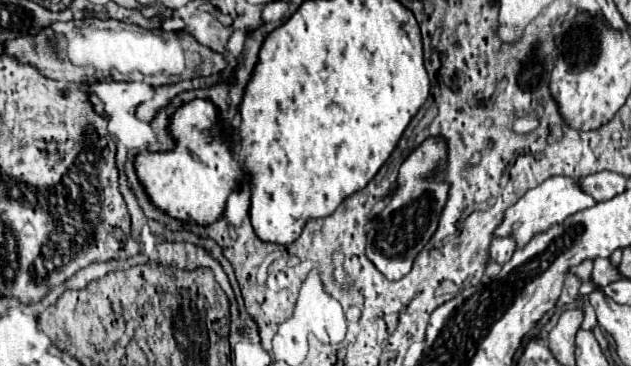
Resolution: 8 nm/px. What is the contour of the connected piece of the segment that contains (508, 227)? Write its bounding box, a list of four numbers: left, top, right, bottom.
[495,177,597,247]

